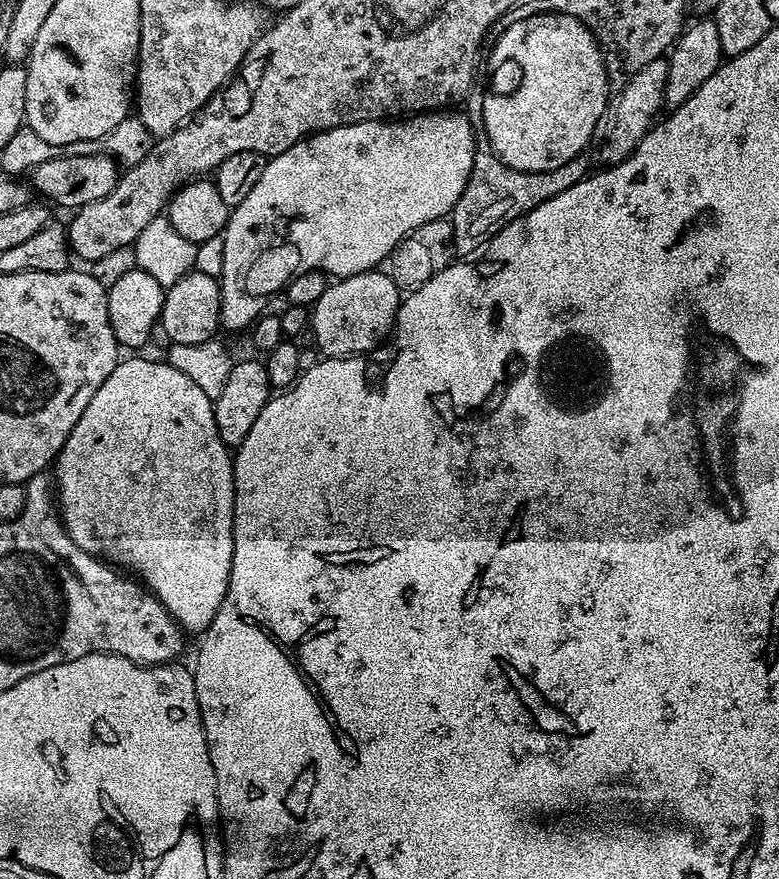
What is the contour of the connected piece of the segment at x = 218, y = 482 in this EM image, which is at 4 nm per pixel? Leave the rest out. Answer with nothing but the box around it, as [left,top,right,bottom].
[56,354,234,634]

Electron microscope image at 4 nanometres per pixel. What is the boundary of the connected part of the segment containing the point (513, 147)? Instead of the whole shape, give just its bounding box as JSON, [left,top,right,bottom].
[478,12,610,172]

